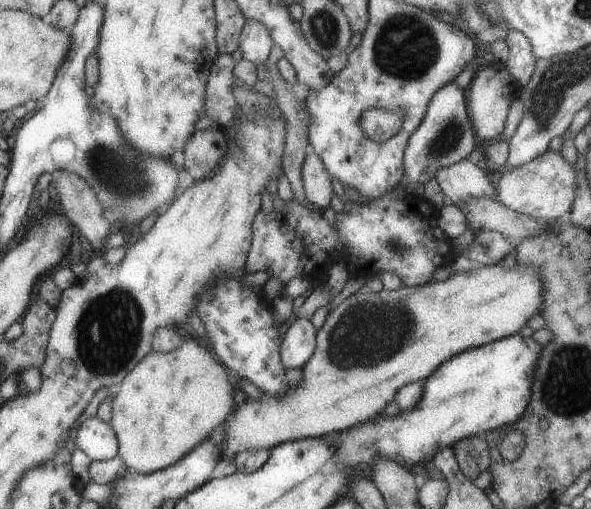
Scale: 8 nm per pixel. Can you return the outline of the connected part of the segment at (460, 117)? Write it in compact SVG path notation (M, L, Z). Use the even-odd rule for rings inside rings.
M453 80L433 94L421 125L409 137L404 151L404 173L407 182L426 185L436 177L440 169L467 159L475 149L475 133L471 132L473 129L468 113L467 91Z

